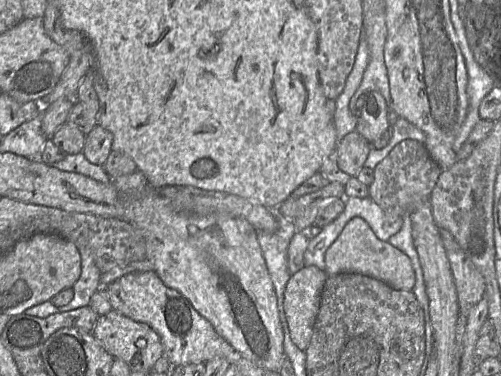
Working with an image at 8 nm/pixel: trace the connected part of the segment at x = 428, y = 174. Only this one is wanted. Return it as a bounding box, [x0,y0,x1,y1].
[368,139,442,217]

